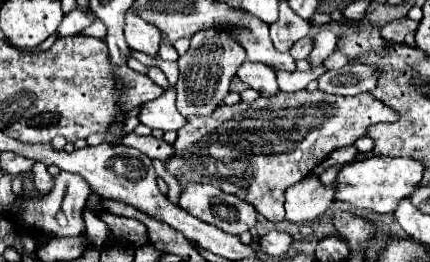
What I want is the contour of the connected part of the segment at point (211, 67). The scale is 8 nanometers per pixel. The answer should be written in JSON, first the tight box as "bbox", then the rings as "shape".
{"bbox":[175,29,247,117],"shape":[[[207,29],[207,31],[197,33],[191,39],[189,51],[179,59],[181,73],[179,73],[179,79],[175,85],[179,113],[183,113],[183,117],[211,115],[227,97],[231,79],[235,77],[235,69],[239,69],[239,65],[245,59],[247,57],[245,57],[243,47],[227,33],[221,33],[215,29]]]}

